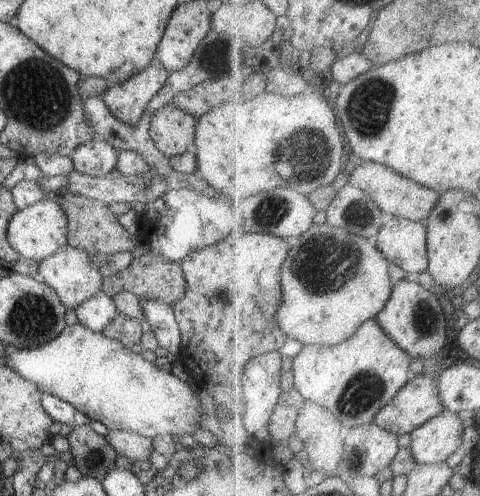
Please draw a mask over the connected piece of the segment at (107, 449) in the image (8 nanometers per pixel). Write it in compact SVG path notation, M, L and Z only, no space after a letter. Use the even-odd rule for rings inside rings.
M77 427L67 436L69 452L83 477L101 480L116 467L117 453L104 436L89 427Z

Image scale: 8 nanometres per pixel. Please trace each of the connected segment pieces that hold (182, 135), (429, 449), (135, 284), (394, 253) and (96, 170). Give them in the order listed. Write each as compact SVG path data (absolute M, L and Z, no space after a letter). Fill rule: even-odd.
M171 103L153 113L149 136L162 155L170 159L193 149L196 124L194 116Z
M449 409L441 416L416 429L412 434L412 444L410 444L416 461L419 465L446 463L452 454L463 449L464 429L462 418Z
M144 254L134 257L128 268L117 274L103 278L103 295L114 297L122 291L136 295L138 299L147 299L162 302L166 305L174 305L179 302L186 293L187 283L184 279L179 262L165 260L159 255Z
M389 216L378 236L377 246L404 271L424 273L431 268L429 228L426 222Z
M94 138L78 146L68 157L78 173L106 177L117 164L118 152L107 141Z

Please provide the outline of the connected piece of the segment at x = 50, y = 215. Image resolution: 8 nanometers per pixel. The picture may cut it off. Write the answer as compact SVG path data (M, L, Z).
M43 199L34 205L18 210L7 227L8 241L22 259L42 262L67 248L67 217L58 202Z

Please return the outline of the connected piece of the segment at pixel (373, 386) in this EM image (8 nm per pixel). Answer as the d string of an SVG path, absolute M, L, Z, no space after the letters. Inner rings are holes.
M377 319L370 320L359 332L340 345L330 347L325 345L306 345L294 360L296 368L297 389L308 400L330 408L337 418L348 428L357 428L373 424L380 412L399 396L410 381L410 370L414 364L412 357L394 338L380 325Z

